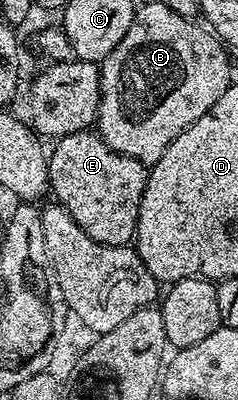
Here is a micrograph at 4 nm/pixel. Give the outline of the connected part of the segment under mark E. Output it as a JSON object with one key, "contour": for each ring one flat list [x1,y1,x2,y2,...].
{"contour":[[90,129,78,130,58,139,50,147,47,180,54,201,67,209,69,216,93,240,106,246,126,246,135,237,139,201,147,183,148,167,125,156]]}

